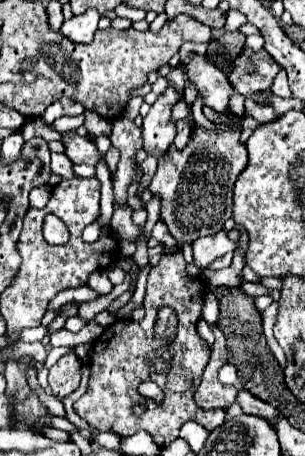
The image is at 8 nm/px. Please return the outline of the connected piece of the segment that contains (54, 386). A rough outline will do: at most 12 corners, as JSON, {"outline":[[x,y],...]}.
{"outline":[[71,352],[49,370],[55,398],[81,384],[81,360]]}

